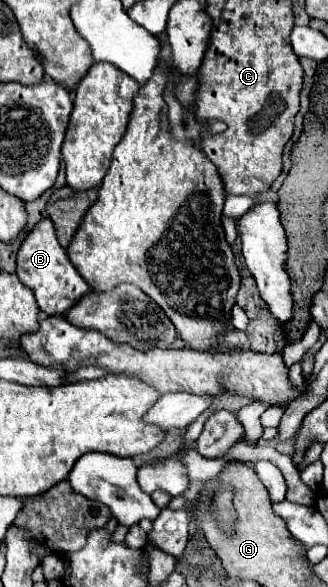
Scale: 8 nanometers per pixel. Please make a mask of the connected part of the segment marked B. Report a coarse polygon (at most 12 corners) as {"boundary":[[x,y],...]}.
{"boundary":[[51,219],[25,237],[17,277],[39,309],[67,315],[89,283]]}

